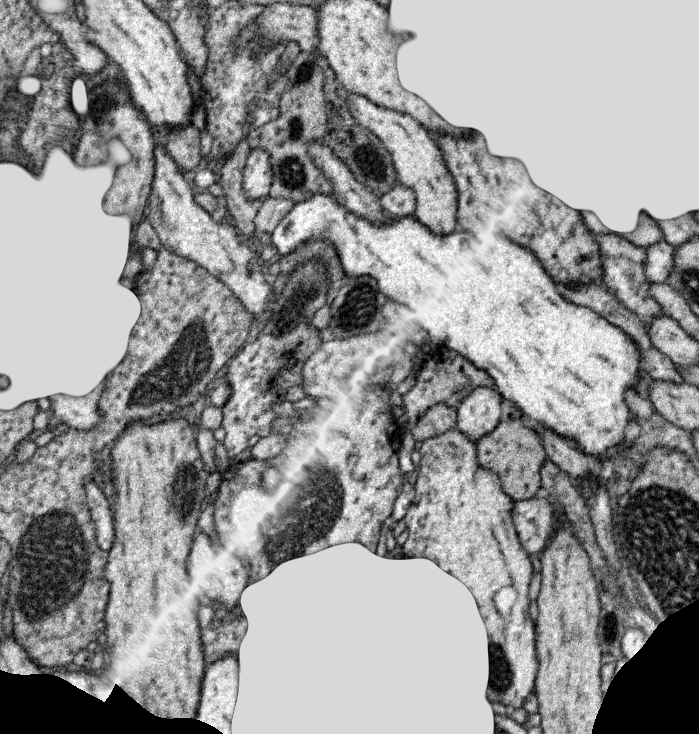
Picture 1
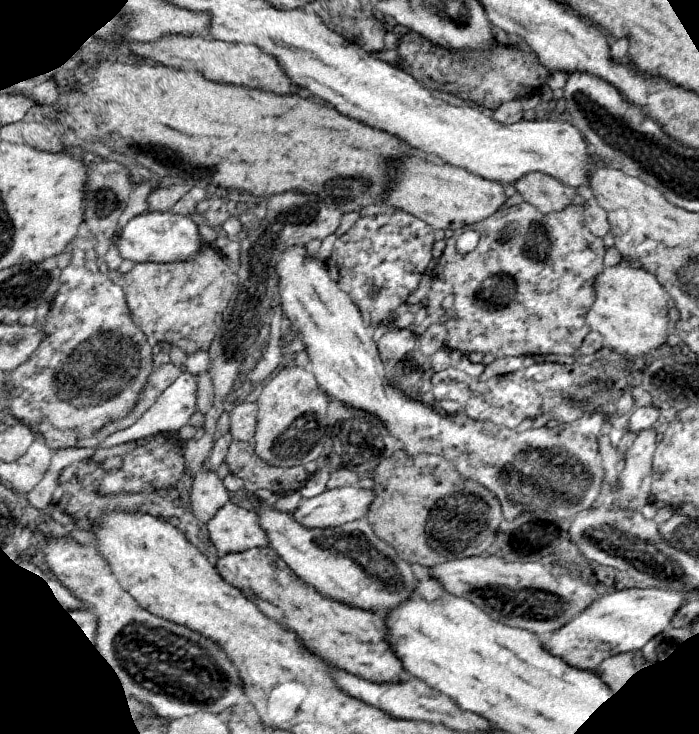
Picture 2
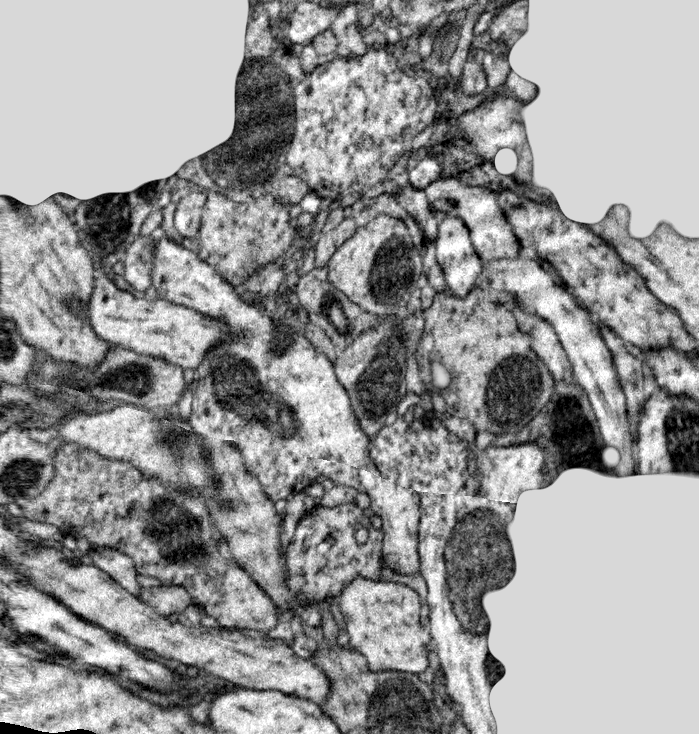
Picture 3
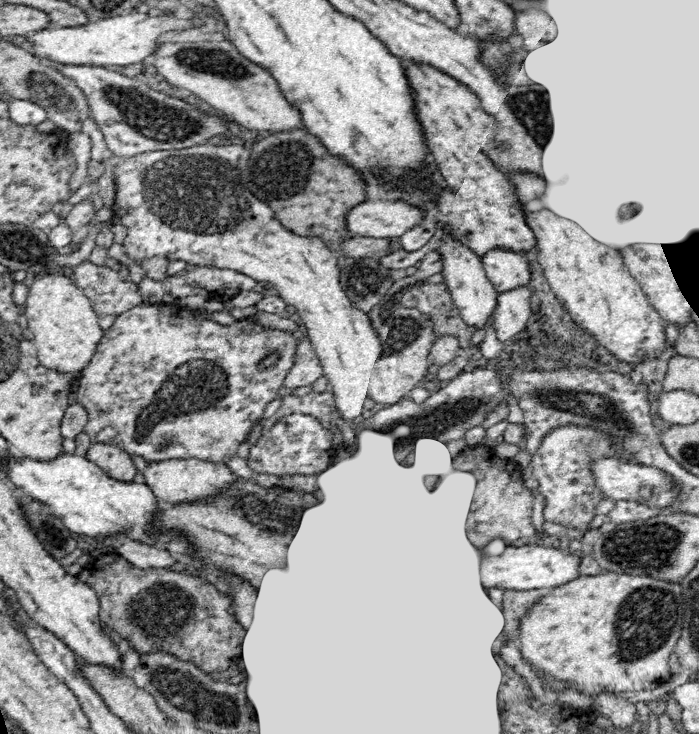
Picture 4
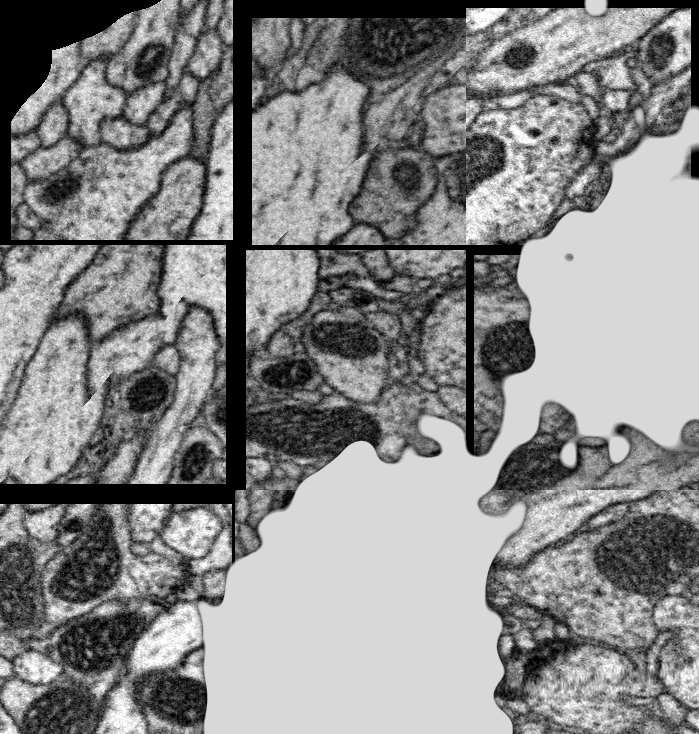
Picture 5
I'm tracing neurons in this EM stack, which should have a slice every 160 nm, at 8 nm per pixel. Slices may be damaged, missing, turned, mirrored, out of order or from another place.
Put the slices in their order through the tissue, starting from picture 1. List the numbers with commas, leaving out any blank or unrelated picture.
1, 5, 4, 2, 3

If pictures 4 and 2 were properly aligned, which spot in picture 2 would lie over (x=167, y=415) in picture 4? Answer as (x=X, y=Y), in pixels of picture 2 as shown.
(x=515, y=257)

